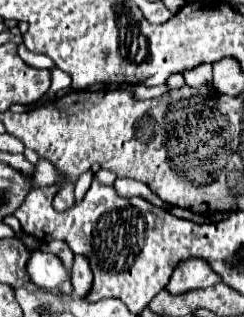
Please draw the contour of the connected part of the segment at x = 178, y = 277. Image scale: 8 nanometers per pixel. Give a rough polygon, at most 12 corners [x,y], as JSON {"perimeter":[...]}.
{"perimeter":[[189,258],[173,268],[167,290],[183,294],[221,278],[207,260]]}

